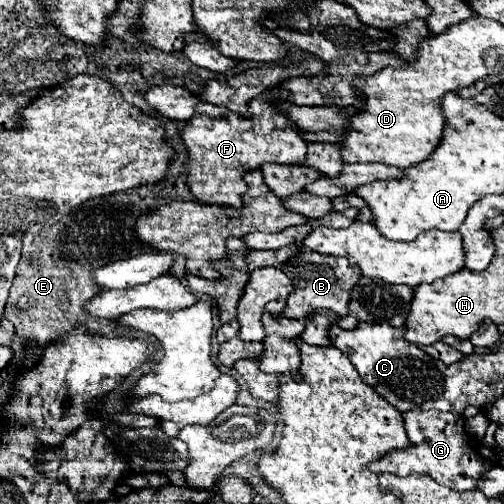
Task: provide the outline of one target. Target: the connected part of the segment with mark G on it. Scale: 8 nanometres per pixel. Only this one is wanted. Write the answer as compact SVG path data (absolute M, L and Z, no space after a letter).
M406 411L404 413L406 431L410 437L410 447L406 451L392 451L382 461L370 465L374 473L392 473L406 477L410 473L420 473L448 485L456 491L474 491L478 481L484 479L486 471L500 465L500 459L472 435L468 435L464 417L440 411Z

